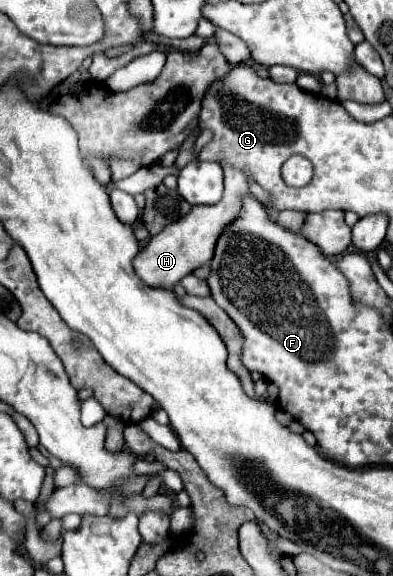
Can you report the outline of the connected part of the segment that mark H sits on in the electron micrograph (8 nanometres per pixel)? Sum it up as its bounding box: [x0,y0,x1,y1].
[132,161,248,289]

